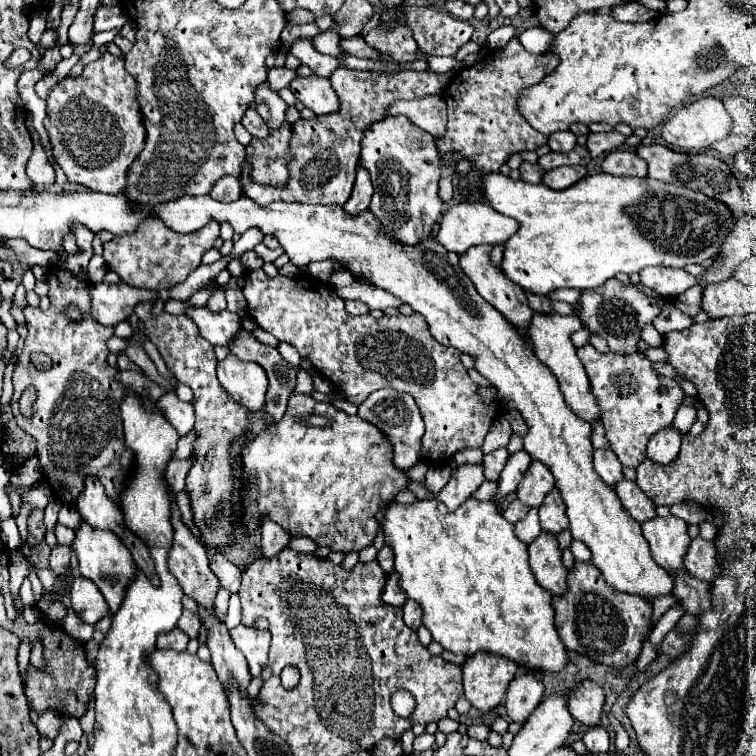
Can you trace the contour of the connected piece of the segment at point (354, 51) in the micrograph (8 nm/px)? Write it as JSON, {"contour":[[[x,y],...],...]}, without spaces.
{"contour":[[[356,35],[355,37],[350,37],[347,39],[342,39],[341,41],[342,49],[353,56],[363,58],[363,59],[373,59],[379,58],[379,53],[365,42],[361,35]]]}

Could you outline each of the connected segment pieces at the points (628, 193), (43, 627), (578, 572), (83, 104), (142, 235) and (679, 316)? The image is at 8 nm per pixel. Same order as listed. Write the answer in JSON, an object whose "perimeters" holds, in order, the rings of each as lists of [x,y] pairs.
{"perimeters":[[[[489,173],[483,177],[483,189],[487,203],[505,217],[513,217],[519,223],[515,235],[509,237],[503,251],[501,271],[507,279],[523,287],[533,295],[549,295],[561,287],[593,289],[601,287],[617,273],[639,273],[651,265],[685,267],[689,263],[705,265],[721,249],[727,233],[735,225],[733,213],[715,199],[671,183],[637,177],[615,177],[607,173],[587,175],[571,189],[553,191],[545,185],[531,185],[525,181],[513,181],[501,173]]],[[[17,615],[15,621],[9,621],[7,629],[21,639],[29,639],[31,643],[35,641],[37,633],[43,637],[43,647],[45,647],[45,659],[47,665],[43,671],[37,671],[35,667],[29,667],[27,677],[25,677],[25,695],[33,703],[37,713],[43,713],[47,709],[59,713],[59,715],[71,715],[71,717],[83,717],[87,711],[89,703],[89,691],[95,687],[95,667],[93,663],[87,661],[83,643],[77,639],[69,637],[65,631],[55,629],[49,623],[35,623],[27,625],[23,615]]],[[[575,563],[573,571],[567,575],[567,583],[569,593],[553,597],[551,603],[555,609],[557,633],[563,645],[603,665],[631,667],[637,661],[643,641],[651,629],[651,605],[641,601],[641,597],[631,597],[629,593],[611,589],[593,565]]],[[[105,53],[89,65],[89,71],[83,71],[79,77],[61,79],[47,97],[45,129],[53,143],[53,155],[71,183],[85,185],[99,193],[121,193],[127,185],[127,171],[145,145],[145,127],[139,103],[135,99],[135,81],[125,71],[123,59]]],[[[147,217],[147,221],[139,225],[135,235],[113,237],[109,243],[105,243],[103,257],[109,269],[115,271],[127,285],[163,291],[171,285],[185,281],[185,277],[201,265],[203,253],[213,247],[217,237],[219,225],[215,225],[215,221],[211,221],[211,225],[205,225],[195,233],[183,235],[167,229],[157,217]]],[[[669,303],[669,305],[661,307],[661,313],[655,317],[653,325],[655,325],[655,329],[661,335],[667,335],[669,331],[681,331],[681,329],[691,327],[693,325],[693,317],[681,313],[673,303]]]]}

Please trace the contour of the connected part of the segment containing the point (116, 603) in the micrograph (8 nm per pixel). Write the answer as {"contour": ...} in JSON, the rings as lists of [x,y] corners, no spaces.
{"contour":[[[85,521],[75,531],[73,549],[77,551],[77,557],[79,557],[81,575],[91,579],[99,587],[99,591],[103,593],[103,597],[105,597],[105,601],[109,605],[109,615],[115,615],[117,609],[121,607],[121,601],[125,597],[125,591],[127,591],[129,583],[135,579],[135,573],[137,573],[137,565],[135,565],[133,557],[131,557],[129,549],[121,543],[121,539],[115,533],[93,529]]]}

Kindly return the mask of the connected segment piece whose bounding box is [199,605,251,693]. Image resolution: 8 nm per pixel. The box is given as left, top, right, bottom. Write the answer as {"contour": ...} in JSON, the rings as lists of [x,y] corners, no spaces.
{"contour":[[[199,605],[199,617],[201,617],[203,625],[207,627],[207,647],[211,651],[211,665],[213,665],[219,681],[227,689],[229,677],[235,677],[235,681],[239,681],[239,687],[245,693],[245,689],[251,681],[251,675],[247,673],[245,657],[239,653],[239,649],[235,649],[235,645],[229,637],[227,625],[217,619],[215,607],[205,609]]]}

